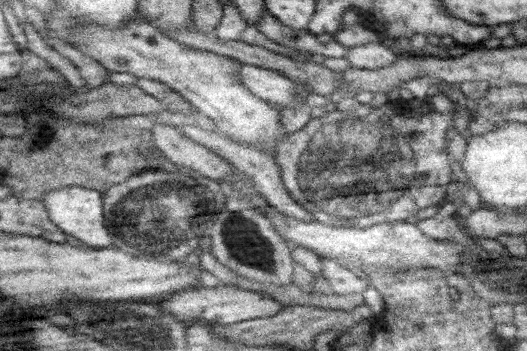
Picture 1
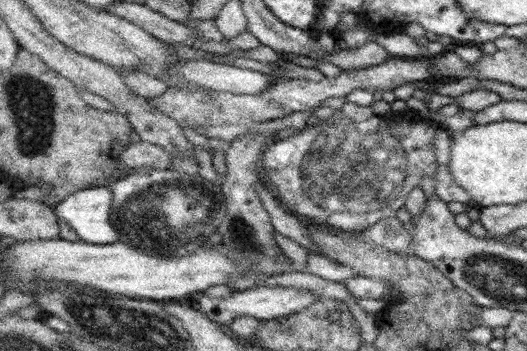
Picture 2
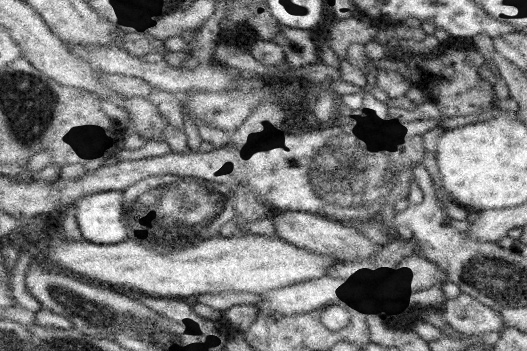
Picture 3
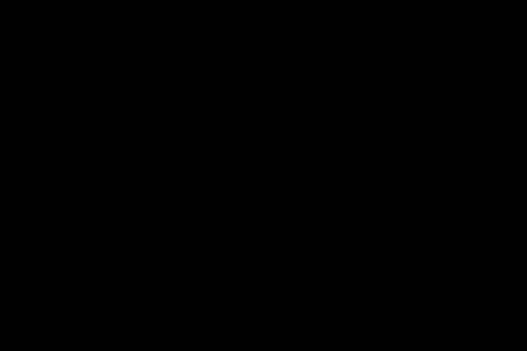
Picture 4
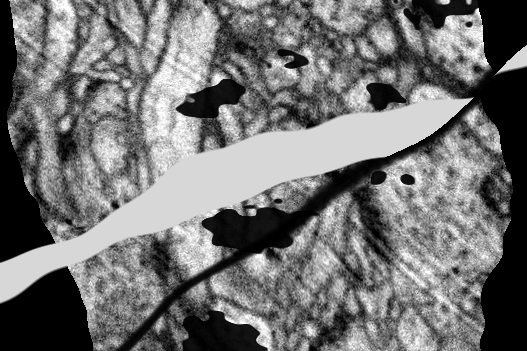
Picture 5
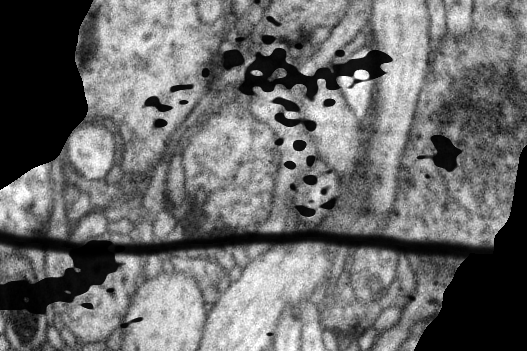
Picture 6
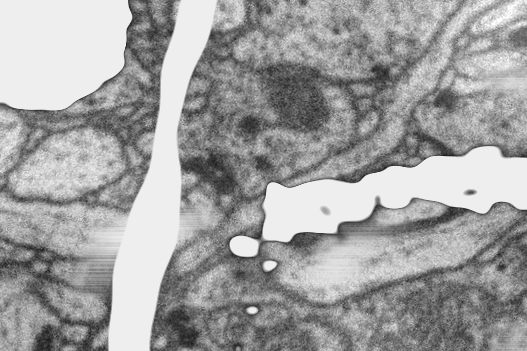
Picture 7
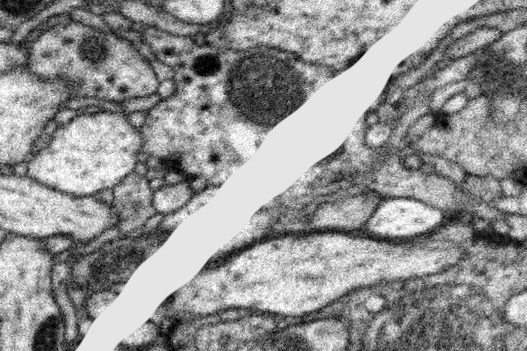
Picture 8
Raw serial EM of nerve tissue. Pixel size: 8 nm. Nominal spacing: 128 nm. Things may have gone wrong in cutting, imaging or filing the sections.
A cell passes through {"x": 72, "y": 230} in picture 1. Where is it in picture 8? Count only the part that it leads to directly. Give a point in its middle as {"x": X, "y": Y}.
{"x": 404, "y": 218}

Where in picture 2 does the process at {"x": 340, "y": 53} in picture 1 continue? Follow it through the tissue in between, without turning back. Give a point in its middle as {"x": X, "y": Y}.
{"x": 267, "y": 29}

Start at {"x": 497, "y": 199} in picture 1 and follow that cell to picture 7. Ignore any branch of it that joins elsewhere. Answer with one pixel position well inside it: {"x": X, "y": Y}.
{"x": 66, "y": 166}

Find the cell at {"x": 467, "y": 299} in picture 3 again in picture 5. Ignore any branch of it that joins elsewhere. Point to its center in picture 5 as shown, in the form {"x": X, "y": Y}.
{"x": 101, "y": 42}

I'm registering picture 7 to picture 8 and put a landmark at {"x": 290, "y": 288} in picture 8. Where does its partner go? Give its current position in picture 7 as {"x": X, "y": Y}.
{"x": 298, "y": 278}

